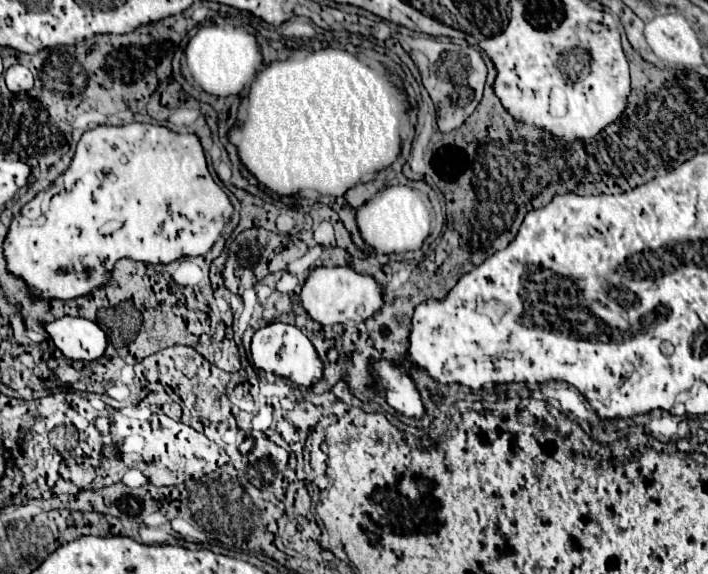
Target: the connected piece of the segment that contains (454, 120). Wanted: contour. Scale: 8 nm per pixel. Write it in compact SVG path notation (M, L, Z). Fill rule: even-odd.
M431 36L409 38L405 42L405 48L407 48L407 54L411 56L411 60L415 62L417 70L421 74L421 82L437 108L439 130L451 132L451 130L459 128L471 116L471 112L477 108L477 104L483 96L487 68L485 68L485 62L483 62L479 50L473 46L439 42Z

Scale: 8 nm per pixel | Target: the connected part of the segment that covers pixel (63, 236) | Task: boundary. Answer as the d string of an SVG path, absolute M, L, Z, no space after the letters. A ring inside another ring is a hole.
M131 122L125 126L97 126L97 128L93 128L81 136L69 170L63 176L59 176L47 190L39 192L31 202L27 202L23 206L23 210L13 218L13 224L11 224L9 234L5 238L3 250L5 250L7 268L15 276L23 278L27 282L27 286L33 288L33 292L39 298L77 298L77 296L85 296L85 294L93 292L95 288L103 286L107 282L109 270L113 268L113 264L119 258L135 258L141 262L165 262L165 264L169 264L169 262L183 258L183 256L207 254L209 248L215 244L215 240L221 236L221 230L229 222L231 214L233 214L233 206L231 206L227 194L211 178L207 164L205 164L201 142L195 134L173 134L165 126L139 124L139 122Z

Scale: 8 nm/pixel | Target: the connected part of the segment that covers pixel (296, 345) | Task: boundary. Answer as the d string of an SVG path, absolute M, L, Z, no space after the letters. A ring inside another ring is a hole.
M281 322L267 324L253 334L253 338L251 338L251 362L257 370L271 372L275 376L287 378L293 384L305 386L305 388L317 384L323 376L323 362L319 360L317 350L313 348L311 340L297 326L281 324Z

